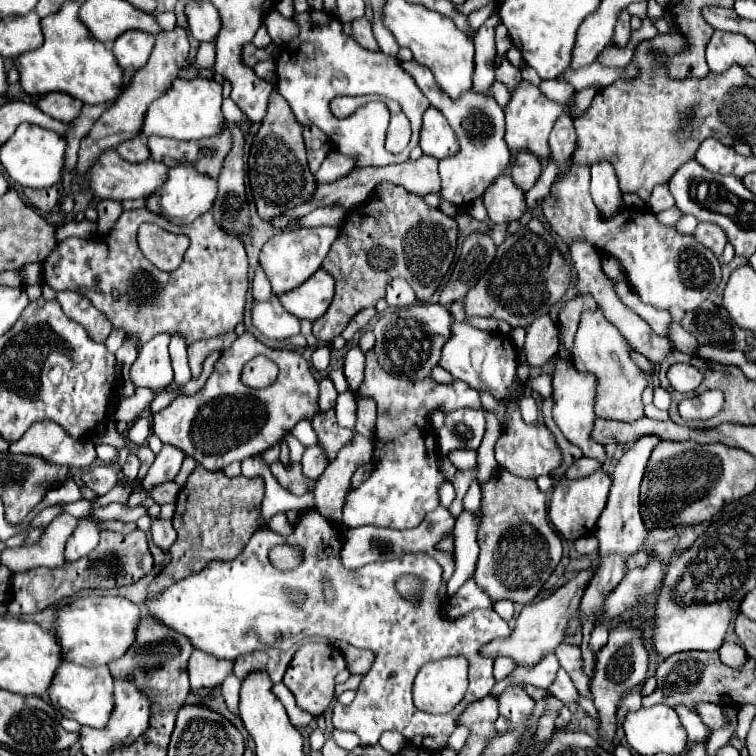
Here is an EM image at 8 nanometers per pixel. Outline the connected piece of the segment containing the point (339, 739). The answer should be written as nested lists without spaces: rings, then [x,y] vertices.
[[[333,728],[333,730],[331,730],[331,736],[333,736],[333,740],[335,740],[341,748],[345,748],[345,750],[353,750],[353,748],[359,744],[359,738],[357,738],[355,734],[347,732],[347,730],[337,730],[337,728]]]

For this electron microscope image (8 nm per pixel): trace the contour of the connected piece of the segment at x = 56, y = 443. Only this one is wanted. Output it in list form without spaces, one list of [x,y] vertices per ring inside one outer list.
[[[51,420],[35,422],[19,442],[11,444],[13,454],[31,454],[45,462],[87,470],[95,460],[95,446],[91,440],[77,442],[67,430]]]

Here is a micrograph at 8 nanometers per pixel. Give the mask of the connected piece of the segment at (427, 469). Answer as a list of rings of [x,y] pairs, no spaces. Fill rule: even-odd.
[[[373,350],[365,352],[365,380],[357,390],[359,396],[373,398],[377,402],[377,422],[375,422],[375,448],[373,448],[373,472],[371,476],[345,498],[343,506],[343,526],[385,526],[385,528],[413,528],[429,512],[439,506],[439,486],[445,476],[439,470],[437,438],[429,422],[429,414],[441,410],[448,414],[460,408],[483,410],[479,392],[461,380],[451,384],[437,384],[433,378],[423,378],[419,382],[399,380],[385,372]],[[393,408],[395,418],[387,418],[385,410]]]

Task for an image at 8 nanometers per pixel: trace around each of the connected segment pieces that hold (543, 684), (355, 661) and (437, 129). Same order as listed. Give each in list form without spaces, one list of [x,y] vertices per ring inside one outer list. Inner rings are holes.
[[[549,652],[543,656],[535,666],[517,666],[507,678],[497,682],[497,686],[491,690],[491,694],[503,692],[507,686],[517,686],[517,684],[533,684],[539,688],[547,688],[559,670],[559,660],[555,652]]]
[[[347,646],[343,650],[343,658],[345,658],[347,670],[351,674],[365,674],[373,664],[373,652],[371,650],[361,650],[361,648],[353,648],[353,646]]]
[[[429,108],[423,114],[423,128],[421,128],[421,142],[419,142],[423,154],[433,156],[437,160],[455,156],[459,150],[457,136],[445,116],[437,108]]]

